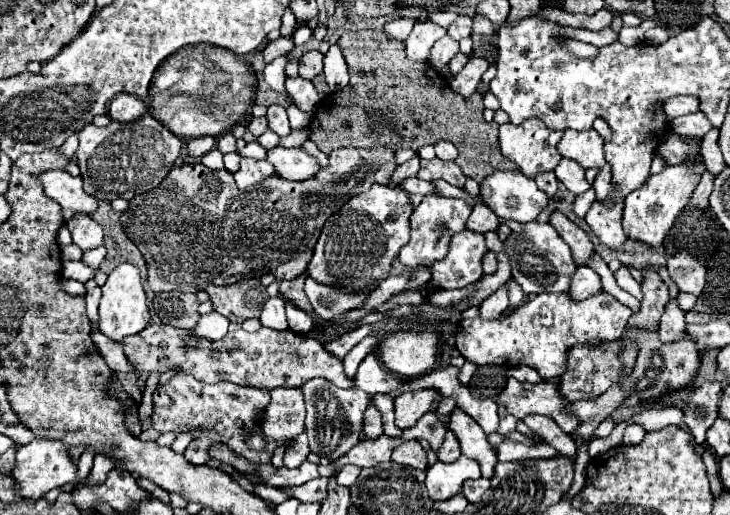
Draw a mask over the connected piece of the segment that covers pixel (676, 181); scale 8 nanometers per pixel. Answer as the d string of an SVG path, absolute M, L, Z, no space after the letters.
M702 158L694 162L682 162L678 166L666 166L660 174L650 176L638 190L630 192L626 196L626 206L624 206L624 230L628 238L640 240L648 246L660 246L668 230L674 226L676 216L684 210L688 204L694 188L698 186L706 166Z

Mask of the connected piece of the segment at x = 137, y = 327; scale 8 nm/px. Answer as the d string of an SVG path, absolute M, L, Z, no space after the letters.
M120 264L108 276L106 284L102 286L100 298L100 332L114 342L122 342L122 338L140 334L150 322L150 310L146 306L146 296L140 282L140 272L132 264Z

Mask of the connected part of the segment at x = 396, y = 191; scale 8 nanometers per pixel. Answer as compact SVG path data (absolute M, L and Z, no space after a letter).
M374 184L370 190L348 200L338 212L326 220L322 234L314 246L314 254L308 266L310 278L326 286L342 286L350 292L362 292L370 284L378 284L376 290L366 294L364 306L382 306L390 296L402 292L408 284L406 276L386 276L398 250L410 240L410 214L414 208L408 202L408 194L402 188Z

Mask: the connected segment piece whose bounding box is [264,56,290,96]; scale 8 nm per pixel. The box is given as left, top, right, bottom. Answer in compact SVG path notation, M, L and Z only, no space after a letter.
M282 56L282 58L276 58L274 62L266 64L266 68L264 68L264 78L266 78L266 82L268 82L276 92L280 92L280 94L284 94L284 96L288 96L286 90L284 90L284 80L286 80L286 76L284 76L284 66L288 64L288 60L290 60L290 56Z

